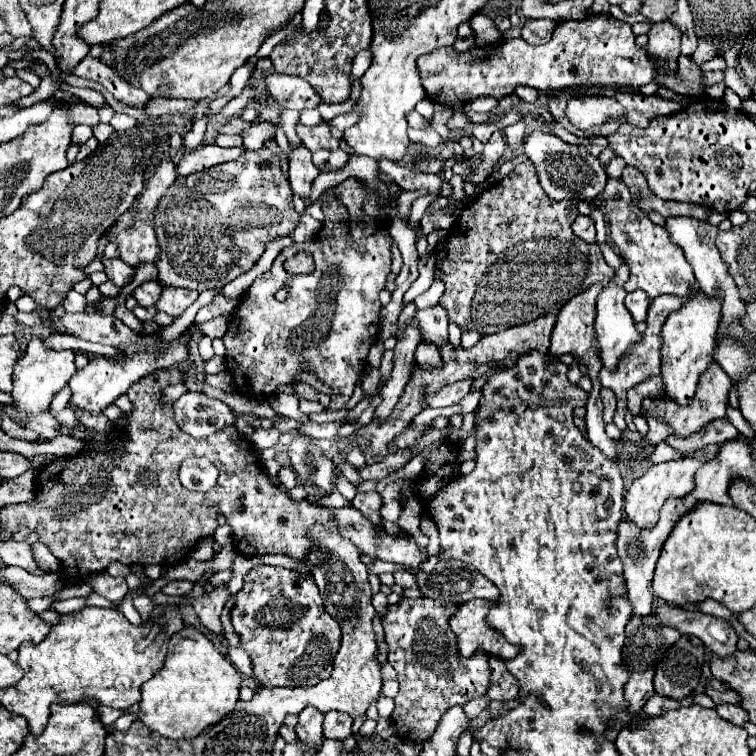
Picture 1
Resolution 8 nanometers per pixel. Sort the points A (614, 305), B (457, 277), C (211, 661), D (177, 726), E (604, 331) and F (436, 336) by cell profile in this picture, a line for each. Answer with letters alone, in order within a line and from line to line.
A E
B
C D
F

